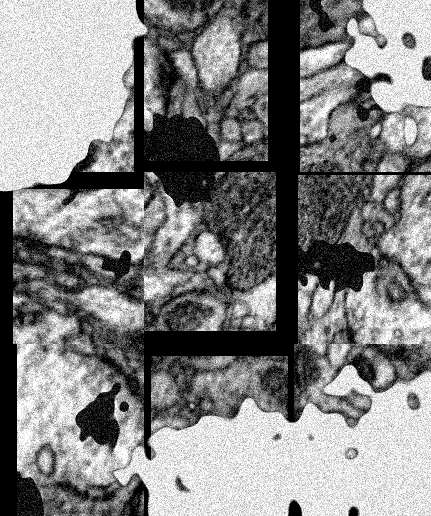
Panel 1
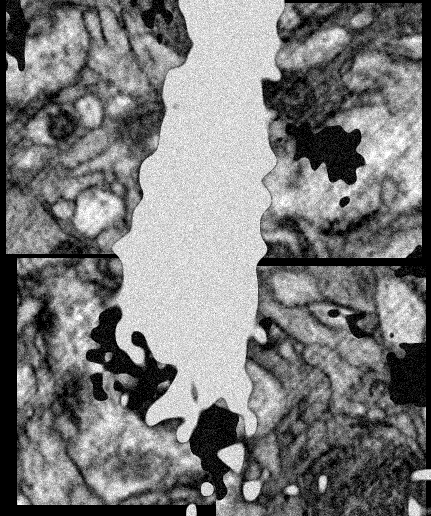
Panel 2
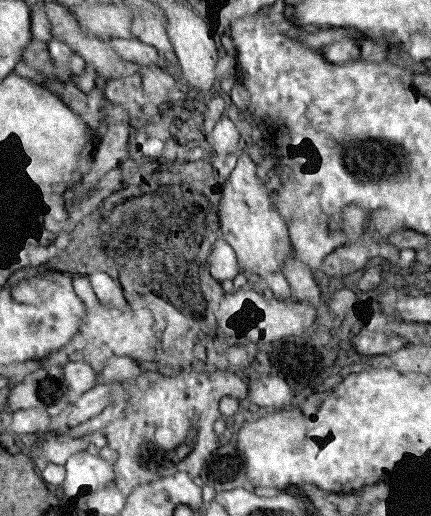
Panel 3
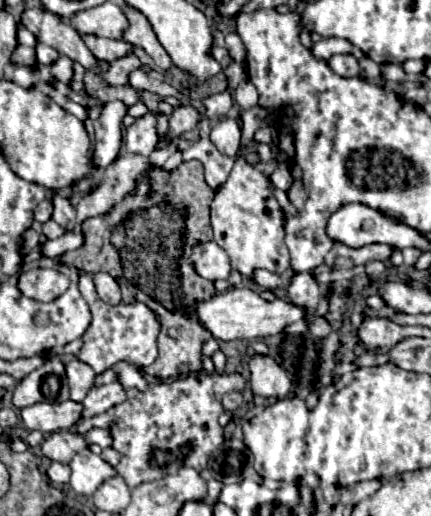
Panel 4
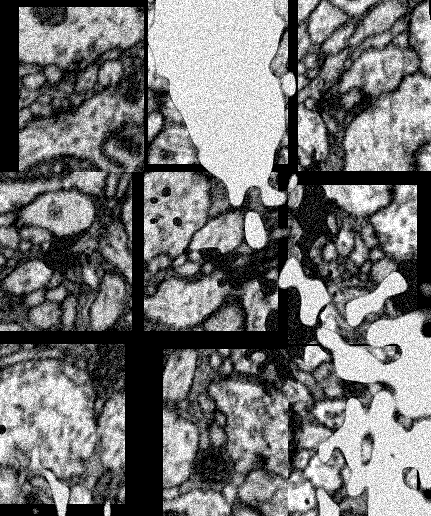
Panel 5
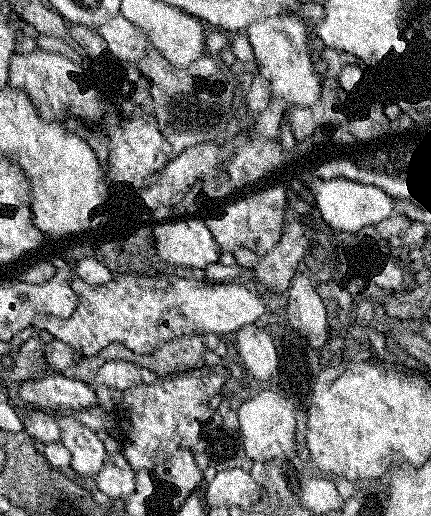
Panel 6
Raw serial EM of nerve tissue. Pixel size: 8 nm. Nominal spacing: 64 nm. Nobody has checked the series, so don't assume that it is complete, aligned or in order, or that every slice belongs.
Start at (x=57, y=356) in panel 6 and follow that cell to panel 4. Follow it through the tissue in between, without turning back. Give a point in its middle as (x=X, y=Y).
(x=81, y=377)

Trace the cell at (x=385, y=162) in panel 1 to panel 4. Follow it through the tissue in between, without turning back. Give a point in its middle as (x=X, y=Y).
(x=66, y=214)

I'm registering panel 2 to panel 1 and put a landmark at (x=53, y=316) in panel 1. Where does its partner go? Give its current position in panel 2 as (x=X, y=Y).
(x=375, y=57)

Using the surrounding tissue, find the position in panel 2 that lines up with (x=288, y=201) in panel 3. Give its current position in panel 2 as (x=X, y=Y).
(x=85, y=452)

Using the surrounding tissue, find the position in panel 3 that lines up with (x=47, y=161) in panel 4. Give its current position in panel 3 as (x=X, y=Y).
(x=43, y=166)

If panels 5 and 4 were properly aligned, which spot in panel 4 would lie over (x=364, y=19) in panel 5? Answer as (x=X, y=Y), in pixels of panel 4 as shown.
(x=62, y=27)

